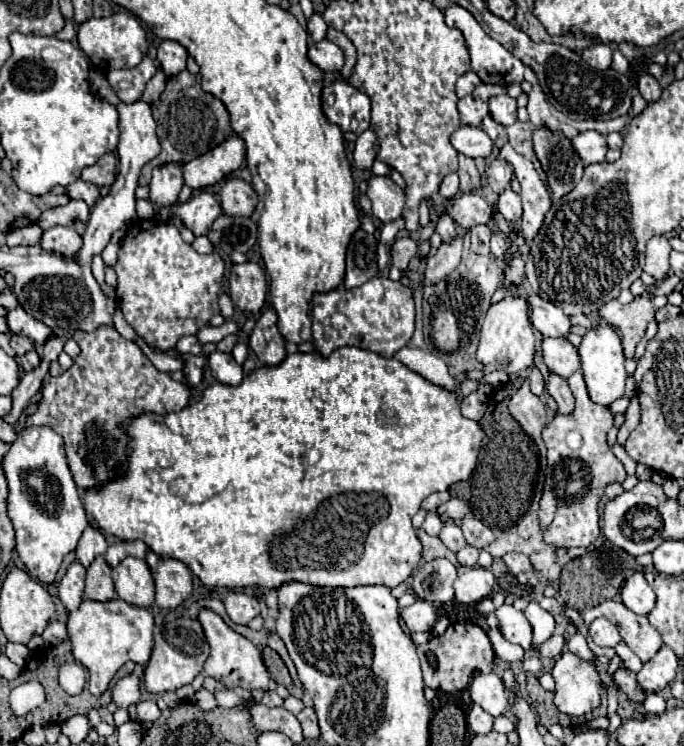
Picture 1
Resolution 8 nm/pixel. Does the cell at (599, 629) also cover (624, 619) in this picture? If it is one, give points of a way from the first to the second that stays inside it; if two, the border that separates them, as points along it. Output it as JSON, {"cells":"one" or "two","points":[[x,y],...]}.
{"cells":"two","points":[[589,627],[595,619],[607,618],[618,627],[622,642]]}

